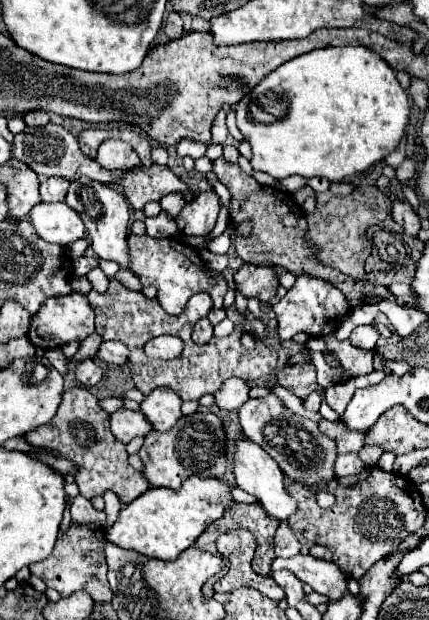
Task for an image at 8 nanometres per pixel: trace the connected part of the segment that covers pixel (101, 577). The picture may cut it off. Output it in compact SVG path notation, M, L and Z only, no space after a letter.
M73 523L67 533L59 533L53 553L43 561L33 563L29 569L33 575L41 577L47 587L57 589L61 593L61 597L67 597L67 595L83 589L93 597L95 603L109 603L113 593L111 593L109 581L107 581L105 543L107 543L107 539L103 535L103 529Z

